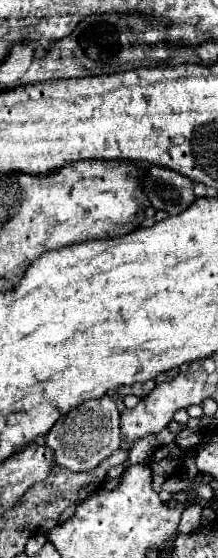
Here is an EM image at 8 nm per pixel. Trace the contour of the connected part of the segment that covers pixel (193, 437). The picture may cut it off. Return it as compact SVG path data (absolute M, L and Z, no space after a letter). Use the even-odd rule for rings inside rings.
M185 428L175 442L184 450L191 449L200 443L201 437L198 430Z

